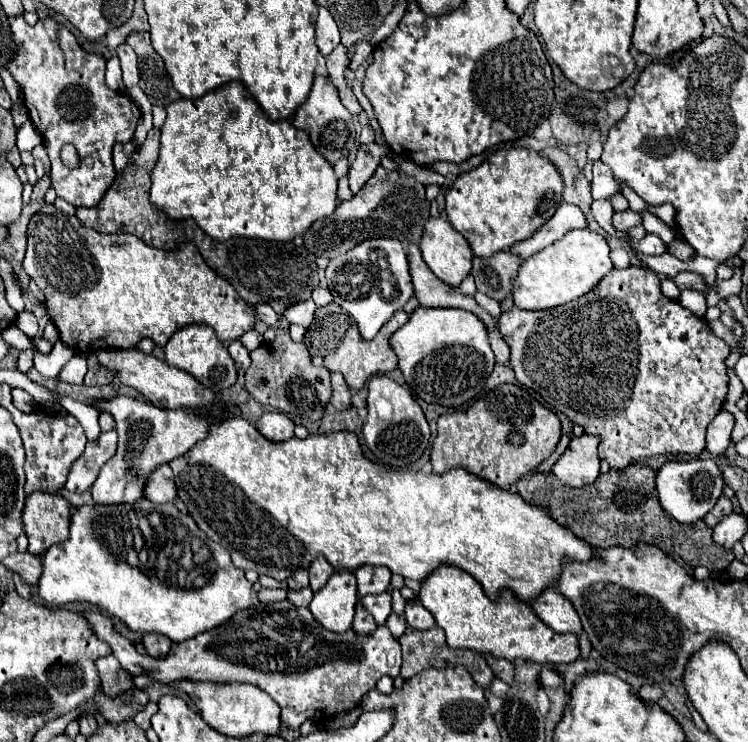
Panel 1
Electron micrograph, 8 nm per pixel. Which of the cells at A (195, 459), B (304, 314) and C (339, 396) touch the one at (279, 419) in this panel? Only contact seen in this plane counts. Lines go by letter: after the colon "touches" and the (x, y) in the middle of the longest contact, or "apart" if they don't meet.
A: touches (270, 439)
B: apart
C: apart

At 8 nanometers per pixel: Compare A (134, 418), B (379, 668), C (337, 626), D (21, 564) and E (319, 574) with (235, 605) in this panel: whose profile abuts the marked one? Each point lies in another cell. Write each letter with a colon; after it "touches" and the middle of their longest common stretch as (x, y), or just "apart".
A: touches (119, 503)
B: touches (218, 624)
C: apart
D: touches (40, 572)
E: apart

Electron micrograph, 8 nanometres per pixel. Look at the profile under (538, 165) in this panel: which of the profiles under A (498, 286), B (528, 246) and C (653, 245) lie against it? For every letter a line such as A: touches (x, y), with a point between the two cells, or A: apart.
A: touches (492, 254)
B: touches (540, 226)
C: apart

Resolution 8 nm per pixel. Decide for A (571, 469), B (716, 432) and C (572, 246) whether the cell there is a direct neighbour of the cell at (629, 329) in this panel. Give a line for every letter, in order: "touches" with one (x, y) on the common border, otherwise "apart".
A: touches (599, 441)
B: touches (706, 430)
C: touches (568, 302)

